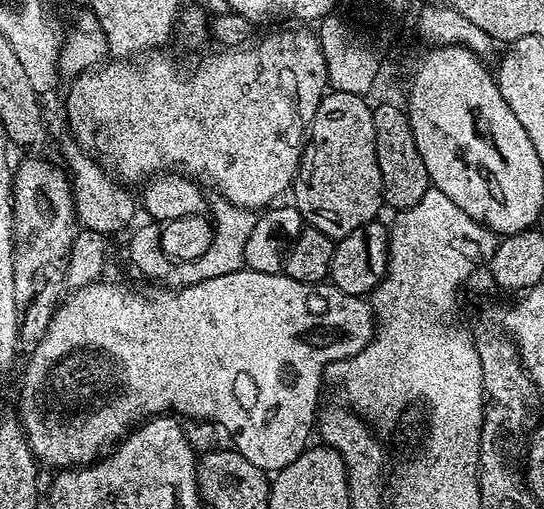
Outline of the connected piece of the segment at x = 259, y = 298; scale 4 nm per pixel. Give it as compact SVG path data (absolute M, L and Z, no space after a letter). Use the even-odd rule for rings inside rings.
M241 269L226 273L222 277L210 277L210 281L198 281L179 290L165 286L153 286L153 291L143 295L140 291L131 291L120 283L102 283L95 281L73 290L72 296L59 304L46 329L44 336L31 348L32 356L24 367L24 380L20 383L20 412L18 418L24 425L24 434L32 444L32 452L41 464L49 463L52 469L85 467L108 454L120 440L125 439L133 429L140 426L145 419L164 417L171 413L176 417L188 419L205 419L208 423L221 423L228 431L236 434L235 450L246 461L258 465L258 469L269 473L280 471L290 461L294 461L309 446L314 428L318 423L320 403L320 382L326 379L326 372L331 363L354 357L366 349L374 334L374 316L367 298L333 287L331 282L303 283L294 281L283 273L271 275Z

